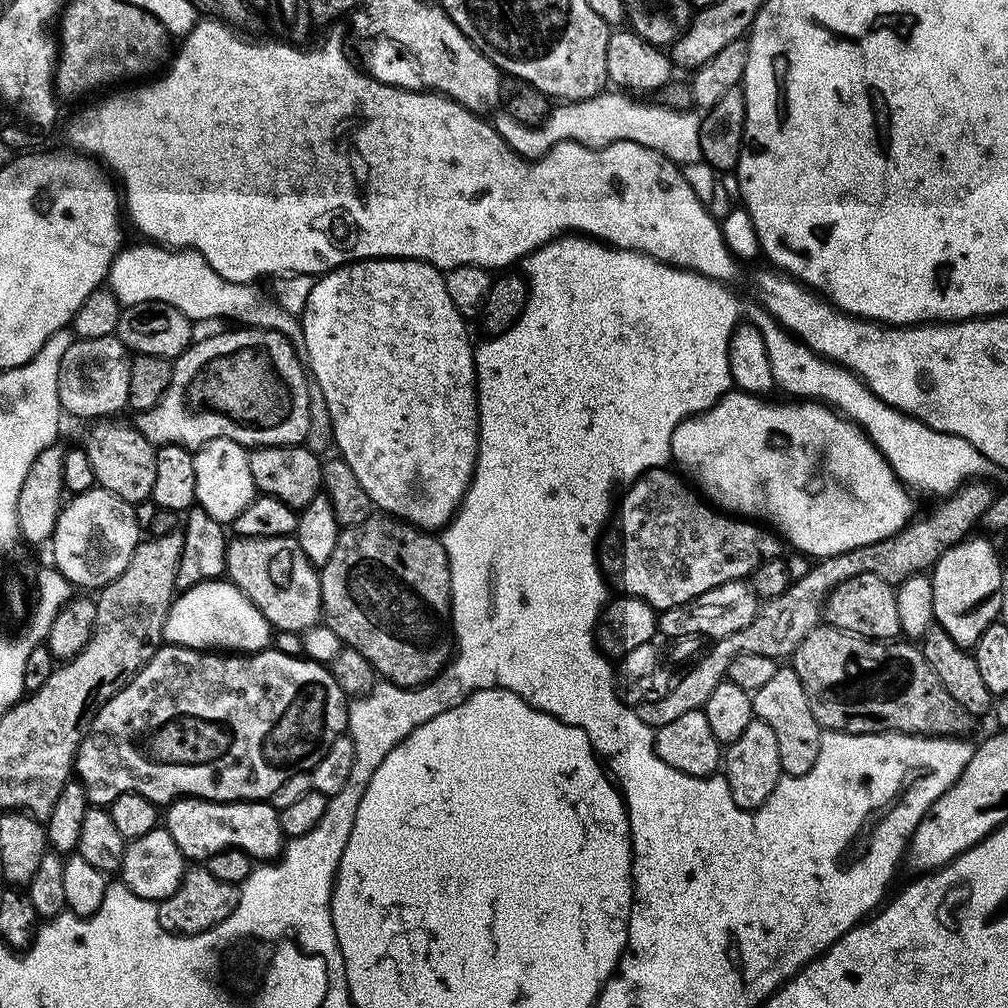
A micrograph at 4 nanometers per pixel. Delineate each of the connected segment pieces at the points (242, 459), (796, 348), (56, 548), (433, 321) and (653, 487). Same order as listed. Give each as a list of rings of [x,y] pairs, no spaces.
[[[214,438],[194,452],[196,504],[218,523],[228,526],[257,496],[250,474],[249,449],[230,438]]]
[[[775,321],[763,323],[766,350],[772,367],[777,389],[785,388],[789,397],[814,400],[835,408],[841,416],[862,428],[872,444],[884,455],[898,479],[909,489],[921,488],[924,492],[937,492],[944,498],[961,487],[965,481],[972,482],[990,468],[988,459],[977,448],[970,446],[966,438],[946,434],[926,426],[915,416],[907,416],[897,408],[890,407],[856,377],[855,372],[820,356],[790,332],[784,331]]]
[[[97,486],[85,492],[78,492],[71,499],[68,505],[65,503],[60,508],[56,519],[56,529],[52,531],[50,549],[52,548],[53,561],[51,560],[51,563],[56,571],[63,574],[77,589],[99,590],[110,582],[114,582],[114,578],[118,578],[118,574],[122,574],[122,570],[130,566],[130,558],[142,539],[142,529],[135,520],[133,505],[110,494],[105,488]]]
[[[357,260],[343,268],[325,272],[313,283],[310,298],[302,313],[303,355],[315,387],[316,384],[320,387],[328,420],[332,423],[332,436],[340,451],[337,452],[339,459],[347,462],[350,470],[354,470],[354,478],[362,482],[362,490],[370,494],[373,505],[381,513],[399,516],[401,520],[415,524],[421,530],[443,529],[456,515],[476,468],[476,455],[480,445],[480,411],[476,408],[476,358],[474,344],[468,341],[468,328],[464,324],[467,324],[466,317],[457,310],[454,302],[450,302],[450,294],[446,294],[444,272],[421,260]]]
[[[662,467],[643,472],[635,482],[627,485],[628,493],[621,500],[619,497],[620,532],[609,531],[598,548],[600,570],[613,589],[620,588],[616,590],[623,595],[638,596],[651,608],[663,610],[690,602],[724,583],[743,581],[751,577],[759,564],[770,562],[781,555],[782,540],[775,531],[767,527],[759,528],[756,525],[759,523],[751,519],[733,518],[717,510],[707,499],[697,495],[675,471],[668,471],[667,467]]]

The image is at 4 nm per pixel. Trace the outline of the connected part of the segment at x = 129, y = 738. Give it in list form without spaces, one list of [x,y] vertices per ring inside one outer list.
[[[168,644],[156,649],[155,654],[148,659],[139,672],[120,687],[110,699],[96,709],[96,717],[87,725],[87,735],[76,751],[74,765],[75,779],[83,784],[88,792],[88,802],[92,806],[107,806],[118,794],[137,792],[157,806],[167,806],[174,800],[186,796],[194,796],[198,800],[262,800],[267,801],[290,778],[299,772],[311,773],[313,768],[330,750],[330,746],[342,735],[348,726],[349,697],[334,682],[331,671],[323,663],[310,660],[304,656],[282,654],[274,646],[269,646],[262,652],[247,654],[221,654],[216,650],[201,650],[198,648],[181,648],[179,644]]]

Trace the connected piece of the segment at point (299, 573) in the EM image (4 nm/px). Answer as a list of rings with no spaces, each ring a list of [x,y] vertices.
[[[295,535],[229,539],[225,566],[227,579],[262,610],[273,629],[303,633],[305,628],[314,627],[321,619],[320,574],[317,565],[302,554],[302,546],[298,546]]]

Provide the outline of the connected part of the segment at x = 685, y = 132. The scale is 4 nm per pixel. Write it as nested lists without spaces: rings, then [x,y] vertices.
[[[605,90],[599,96],[590,97],[589,100],[557,103],[549,111],[544,123],[537,124],[534,128],[518,123],[513,116],[507,114],[501,114],[497,120],[494,120],[494,127],[504,143],[525,160],[530,161],[546,155],[555,144],[560,144],[564,140],[573,140],[575,144],[584,144],[587,148],[594,149],[604,148],[607,144],[613,144],[619,140],[638,142],[650,150],[658,150],[677,166],[683,166],[684,177],[694,190],[694,194],[704,204],[711,205],[712,199],[716,196],[716,188],[718,192],[717,173],[710,165],[703,162],[692,164],[695,160],[701,159],[701,117],[692,110],[670,108],[658,102],[657,104],[639,104],[636,100],[639,99],[620,90]]]

